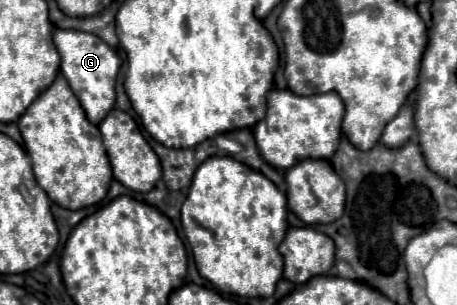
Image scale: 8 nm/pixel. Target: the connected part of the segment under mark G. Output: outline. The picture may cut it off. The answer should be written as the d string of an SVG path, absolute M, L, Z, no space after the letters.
M55 29L53 43L61 55L61 73L69 81L73 93L81 101L81 107L87 113L87 119L95 125L105 119L105 115L115 105L115 77L121 67L121 61L113 47L93 33L75 31L75 29Z

